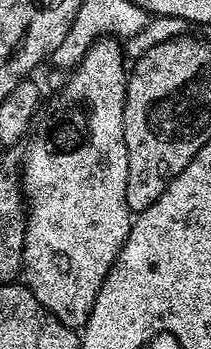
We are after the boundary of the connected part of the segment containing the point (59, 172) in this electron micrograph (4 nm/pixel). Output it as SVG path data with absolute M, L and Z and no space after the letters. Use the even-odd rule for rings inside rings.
M114 38L94 41L76 70L66 76L66 85L55 94L46 120L37 121L29 137L30 149L26 156L24 152L20 164L20 183L26 202L24 283L52 315L60 318L64 326L75 330L86 327L96 294L100 294L100 286L108 270L112 270L132 223L132 213L126 201L128 154L122 125L128 64L126 68L121 46Z

